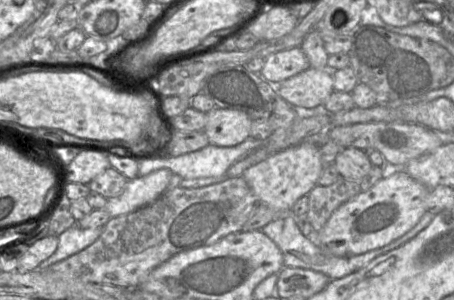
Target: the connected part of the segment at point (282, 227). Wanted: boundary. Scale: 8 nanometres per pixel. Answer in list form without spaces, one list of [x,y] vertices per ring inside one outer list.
[[[426,211],[424,215],[420,218],[420,220],[417,222],[417,224],[398,239],[392,241],[391,243],[381,248],[377,248],[359,255],[353,255],[348,257],[334,256],[325,252],[319,246],[313,244],[310,241],[309,237],[306,237],[302,234],[299,227],[295,223],[294,216],[291,214],[291,212],[277,214],[277,219],[274,219],[271,222],[269,222],[261,229],[261,231],[265,233],[271,240],[273,240],[282,251],[285,267],[311,269],[325,274],[331,280],[335,280],[343,278],[363,268],[374,258],[403,245],[413,237],[415,237],[420,231],[425,229],[431,223],[434,216],[435,215],[433,213]]]

